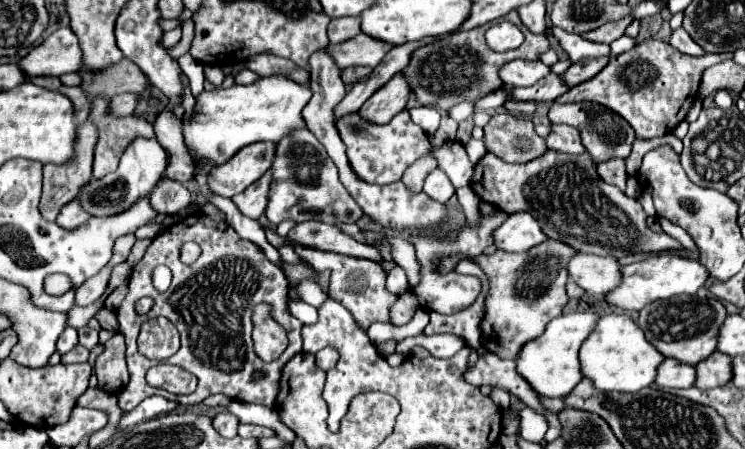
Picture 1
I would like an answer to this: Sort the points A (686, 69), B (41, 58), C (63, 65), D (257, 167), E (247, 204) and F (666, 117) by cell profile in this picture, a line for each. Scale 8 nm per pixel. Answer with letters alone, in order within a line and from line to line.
A F
B C
D
E

